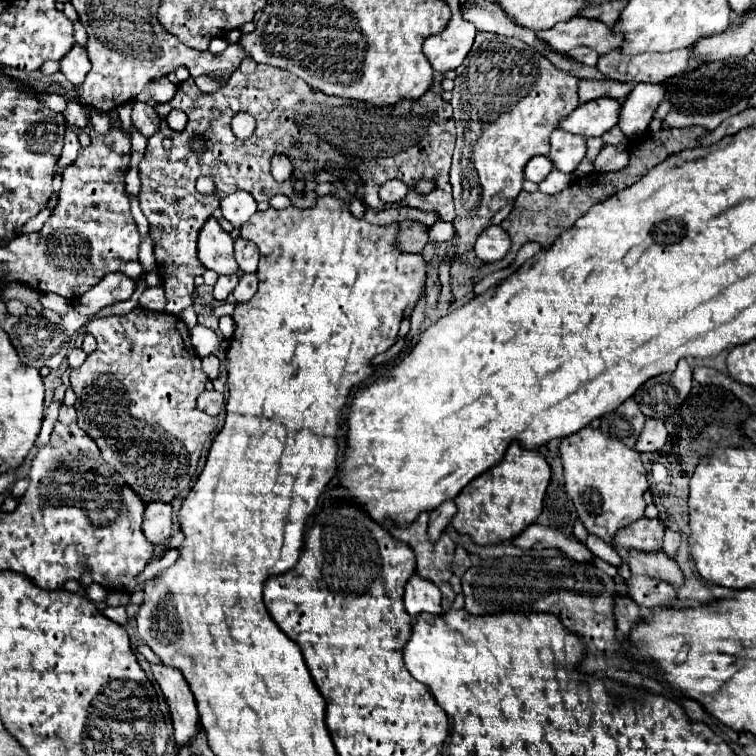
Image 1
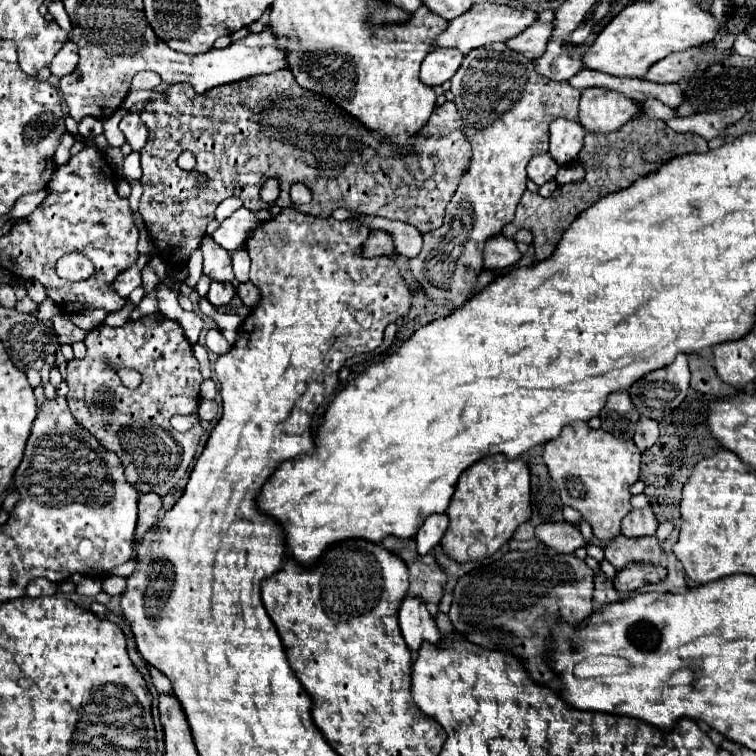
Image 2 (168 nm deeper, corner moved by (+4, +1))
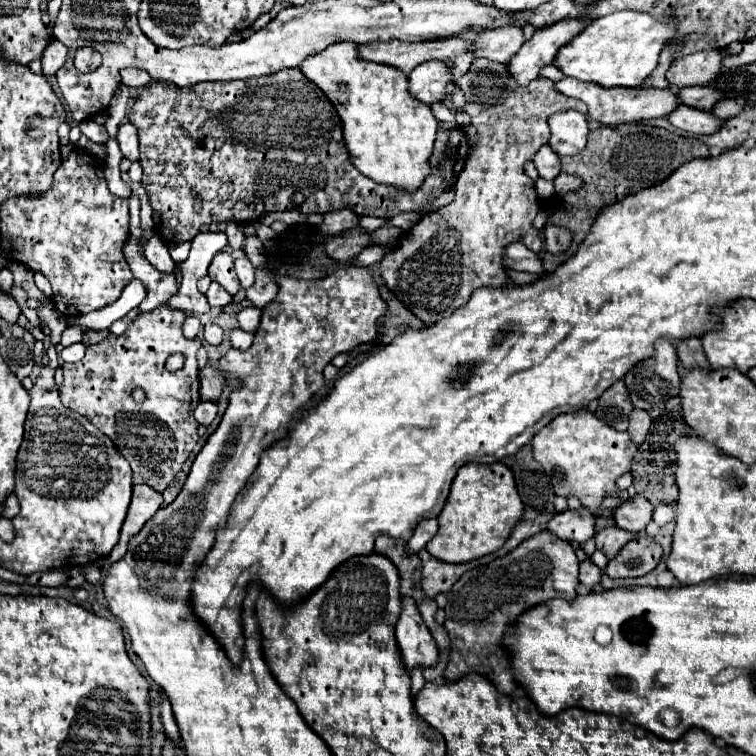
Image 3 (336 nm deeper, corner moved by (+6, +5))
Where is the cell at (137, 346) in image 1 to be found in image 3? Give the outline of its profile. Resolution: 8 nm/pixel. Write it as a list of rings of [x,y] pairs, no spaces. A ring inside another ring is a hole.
[[[165,305],[139,315],[123,335],[109,335],[99,345],[87,347],[85,357],[79,363],[63,363],[63,385],[59,387],[61,401],[65,407],[81,413],[87,417],[97,429],[101,429],[107,437],[113,439],[119,453],[129,461],[133,469],[133,483],[145,483],[155,491],[165,491],[175,475],[181,471],[183,463],[187,461],[189,453],[195,449],[199,435],[197,435],[197,421],[193,417],[193,409],[199,405],[199,367],[195,353],[201,347],[201,341],[187,339],[183,335],[185,313],[165,309]],[[173,353],[185,355],[185,367],[181,371],[167,371],[165,361]],[[141,387],[145,391],[143,401],[135,401],[131,397],[133,389]]]

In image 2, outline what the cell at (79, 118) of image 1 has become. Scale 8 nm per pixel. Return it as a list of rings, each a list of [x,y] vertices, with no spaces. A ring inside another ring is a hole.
[[[83,117],[83,121],[79,123],[79,135],[83,139],[87,139],[87,137],[95,137],[99,133],[103,133],[101,121],[99,119],[93,119],[93,117]]]

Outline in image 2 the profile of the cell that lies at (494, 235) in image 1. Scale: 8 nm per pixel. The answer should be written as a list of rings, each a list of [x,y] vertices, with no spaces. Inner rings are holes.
[[[495,235],[485,243],[483,249],[483,263],[487,269],[505,269],[513,267],[521,259],[521,251],[513,239],[503,235]]]

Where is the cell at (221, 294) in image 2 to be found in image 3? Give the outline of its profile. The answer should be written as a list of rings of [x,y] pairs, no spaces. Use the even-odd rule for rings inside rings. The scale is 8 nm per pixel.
[[[211,283],[209,291],[205,295],[207,295],[207,301],[209,301],[211,307],[225,307],[233,301],[229,297],[229,293],[225,293],[225,289],[221,289],[221,285],[217,285],[217,283]]]

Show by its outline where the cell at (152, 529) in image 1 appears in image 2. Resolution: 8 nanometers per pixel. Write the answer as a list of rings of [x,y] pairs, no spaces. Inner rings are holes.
[[[155,493],[139,497],[139,521],[137,521],[137,541],[145,537],[157,525],[157,517],[161,511],[161,497]]]

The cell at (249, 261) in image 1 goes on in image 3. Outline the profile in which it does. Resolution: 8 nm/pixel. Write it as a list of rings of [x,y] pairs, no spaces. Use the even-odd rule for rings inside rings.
[[[239,255],[239,257],[235,259],[235,271],[237,271],[237,277],[239,277],[239,281],[241,281],[241,287],[243,287],[243,289],[249,289],[249,287],[253,285],[253,275],[255,275],[255,271],[253,271],[251,261],[249,261],[245,255]]]

